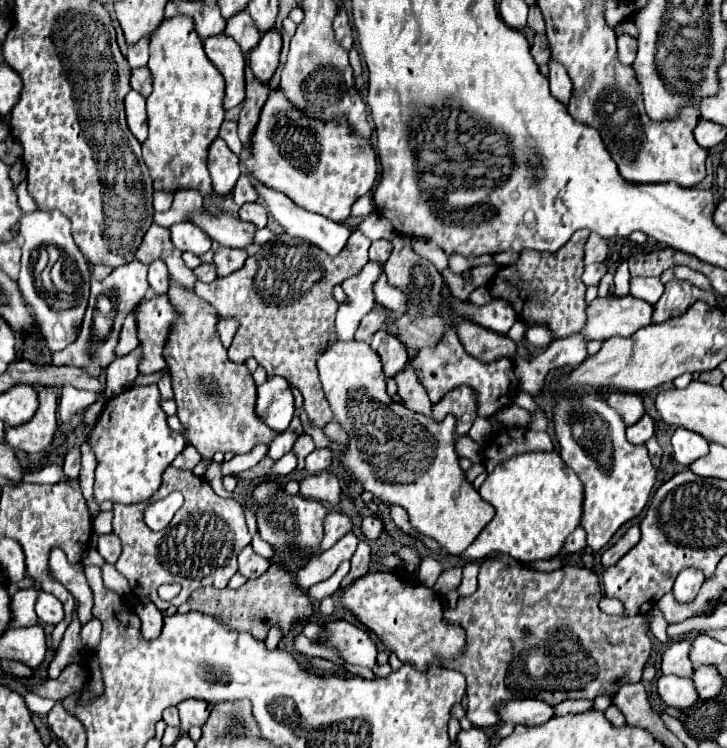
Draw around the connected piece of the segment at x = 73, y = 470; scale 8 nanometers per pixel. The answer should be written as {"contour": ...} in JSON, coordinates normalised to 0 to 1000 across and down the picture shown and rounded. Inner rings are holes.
{"contour":[[[96,598],[88,608],[88,632],[94,638],[107,638],[110,635],[110,600],[107,598]]]}

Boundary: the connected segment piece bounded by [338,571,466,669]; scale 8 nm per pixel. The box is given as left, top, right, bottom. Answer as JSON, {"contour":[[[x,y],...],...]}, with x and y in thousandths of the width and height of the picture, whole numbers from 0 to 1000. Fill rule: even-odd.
{"contour":[[[506,766],[468,790],[465,803],[514,844],[536,873],[545,873],[553,886],[564,886],[572,894],[600,889],[600,878],[624,881],[638,870],[638,844],[608,830],[611,811],[605,798],[578,779],[558,779],[547,766]]]}

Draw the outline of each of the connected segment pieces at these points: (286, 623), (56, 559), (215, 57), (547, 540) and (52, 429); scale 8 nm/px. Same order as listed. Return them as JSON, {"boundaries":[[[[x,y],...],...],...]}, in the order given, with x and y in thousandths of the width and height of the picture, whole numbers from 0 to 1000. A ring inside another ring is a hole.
{"boundaries":[[[[374,750],[366,769],[358,769],[355,774],[341,774],[327,787],[275,785],[261,795],[261,801],[253,809],[245,811],[245,820],[259,820],[259,817],[275,817],[289,825],[308,828],[311,833],[316,833],[316,838],[344,844],[347,849],[369,849],[371,838],[382,836],[391,854],[407,836],[407,830],[424,828],[435,814],[421,790],[404,782],[402,766],[388,753]]],[[[74,734],[69,742],[69,771],[85,779],[102,801],[110,806],[107,811],[107,825],[110,833],[118,833],[127,828],[127,790],[121,785],[118,769],[113,763],[113,753],[94,753],[91,742],[85,734]]],[[[294,47],[281,55],[281,68],[311,108],[311,127],[305,143],[314,148],[330,140],[336,132],[336,87],[338,87],[330,63],[322,57],[322,52],[311,47]]],[[[732,603],[732,606],[713,608],[707,614],[699,614],[691,622],[685,622],[663,646],[660,664],[682,680],[682,691],[674,697],[674,702],[666,705],[660,718],[633,745],[641,750],[660,750],[674,737],[685,737],[685,739],[696,739],[696,742],[707,745],[715,753],[732,753],[740,747],[757,747],[757,745],[768,742],[779,718],[798,702],[803,651],[795,643],[795,635],[790,635],[790,630],[784,630],[773,619],[773,614],[765,603],[748,603],[748,606]]],[[[72,517],[55,520],[55,544],[50,555],[25,571],[8,571],[6,587],[17,600],[30,600],[39,608],[61,606],[80,574],[80,523]]]]}

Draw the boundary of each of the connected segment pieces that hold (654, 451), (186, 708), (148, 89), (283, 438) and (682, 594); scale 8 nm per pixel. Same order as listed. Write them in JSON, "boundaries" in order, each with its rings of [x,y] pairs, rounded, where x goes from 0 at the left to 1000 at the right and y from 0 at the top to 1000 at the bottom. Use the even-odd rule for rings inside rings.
{"boundaries":[[[[891,587],[889,590],[889,598],[891,598],[891,606],[894,606],[894,616],[900,624],[908,624],[908,611],[911,611],[911,600],[905,595],[902,587]]],[[[259,934],[245,943],[248,953],[248,972],[250,977],[259,977],[267,969],[281,969],[286,956],[292,951],[292,940],[275,937],[275,934]]],[[[193,90],[193,92],[184,92],[184,95],[182,95],[179,116],[182,116],[184,122],[190,122],[193,127],[198,127],[198,130],[204,130],[204,127],[209,124],[209,103],[206,103],[204,90]]],[[[407,555],[407,557],[402,560],[399,571],[396,571],[388,582],[382,582],[382,584],[377,587],[377,592],[371,592],[369,611],[377,614],[377,616],[385,614],[391,606],[396,606],[396,603],[404,598],[407,587],[410,587],[413,582],[418,582],[418,571],[415,571],[415,566],[413,566],[413,557]]],[[[944,758],[935,763],[935,769],[930,771],[930,779],[927,779],[927,798],[935,803],[935,806],[946,806],[957,798],[960,787],[966,785],[968,779],[968,769],[966,763],[960,763],[957,758]]]]}

